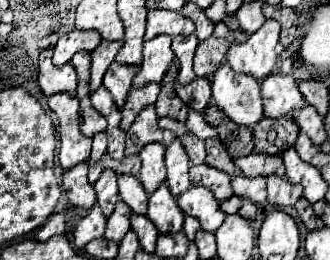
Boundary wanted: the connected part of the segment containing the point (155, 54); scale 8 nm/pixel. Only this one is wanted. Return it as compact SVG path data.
M156 36L154 40L144 42L144 62L140 64L138 74L134 76L134 88L142 88L144 84L156 82L160 84L166 72L174 62L174 52L170 48L170 36Z

